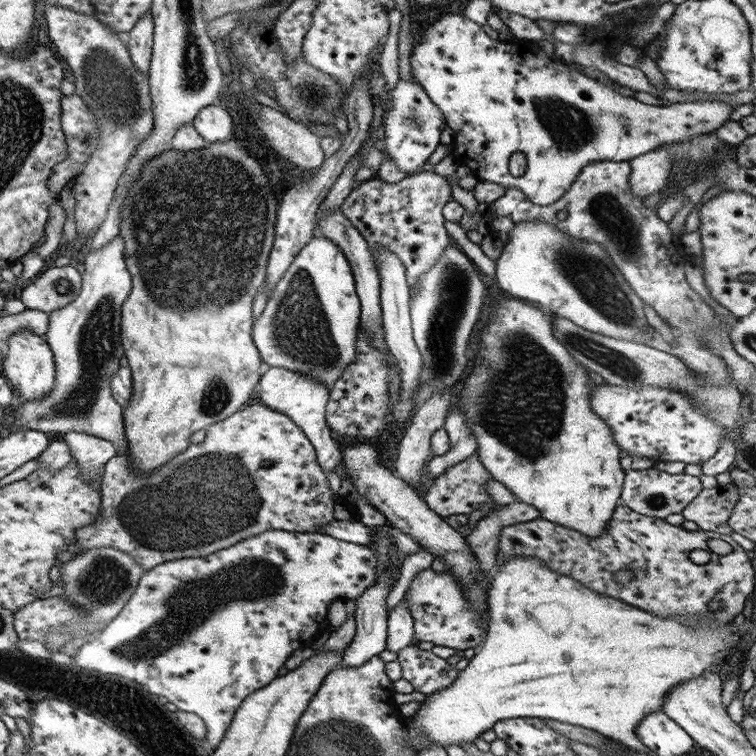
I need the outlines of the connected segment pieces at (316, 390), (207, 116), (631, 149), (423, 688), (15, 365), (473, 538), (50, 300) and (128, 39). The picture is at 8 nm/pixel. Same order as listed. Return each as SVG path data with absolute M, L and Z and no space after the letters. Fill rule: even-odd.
M269 368L265 374L260 376L256 387L255 401L287 416L303 431L314 448L316 461L322 472L327 476L330 470L335 470L335 465L341 461L341 452L335 440L331 438L331 430L327 426L324 416L330 393L326 385L314 378L308 378L305 374L289 372L280 368Z
M220 103L198 110L192 124L206 144L223 142L233 136L233 120L229 110Z
M455 12L441 16L438 20L428 24L427 28L423 28L423 32L419 32L419 29L415 29L414 35L416 35L416 39L408 57L410 73L412 74L412 78L415 78L415 80L419 82L419 86L421 86L425 94L427 94L428 100L433 102L433 104L437 106L437 109L439 109L439 112L443 114L443 120L445 120L445 124L447 124L446 140L450 146L449 154L451 158L453 158L453 162L455 162L456 166L469 168L471 174L474 175L478 181L499 184L507 189L519 189L525 195L525 199L529 199L533 204L541 206L548 205L561 197L561 195L567 191L569 185L573 183L579 171L589 163L599 161L628 161L633 157L649 153L655 147L668 145L669 143L684 142L688 140L688 138L692 138L693 135L715 131L715 128L731 118L731 110L735 107L729 103L721 103L719 101L671 103L668 106L646 105L634 98L627 98L627 96L617 94L609 86L603 85L601 81L596 81L579 73L579 71L567 66L567 64L561 62L553 55L547 55L547 53L541 51L536 42L518 39L513 36L511 39L505 39L504 41L492 40L483 29L481 29L479 24L467 19L464 15L457 15ZM515 151L523 153L526 162L524 174L518 177L514 177L508 171L509 157L511 153Z
M411 644L396 652L396 660L401 668L401 679L392 682L392 686L399 694L413 690L423 696L435 693L453 683L459 673L445 659Z
M17 330L9 335L2 344L5 350L5 360L3 360L3 377L17 394L23 403L28 401L41 401L49 390L53 389L55 368L51 350L48 344L44 342L43 337L29 332L29 330Z
M513 502L500 505L488 512L475 523L473 529L464 535L481 574L489 575L495 563L497 540L503 526L511 526L517 522L529 522L539 517L539 512L524 502Z
M49 267L31 280L19 294L25 309L50 313L69 304L81 289L80 268Z
M149 12L137 19L133 28L123 36L126 52L135 68L148 76L148 64L153 44L153 22Z

